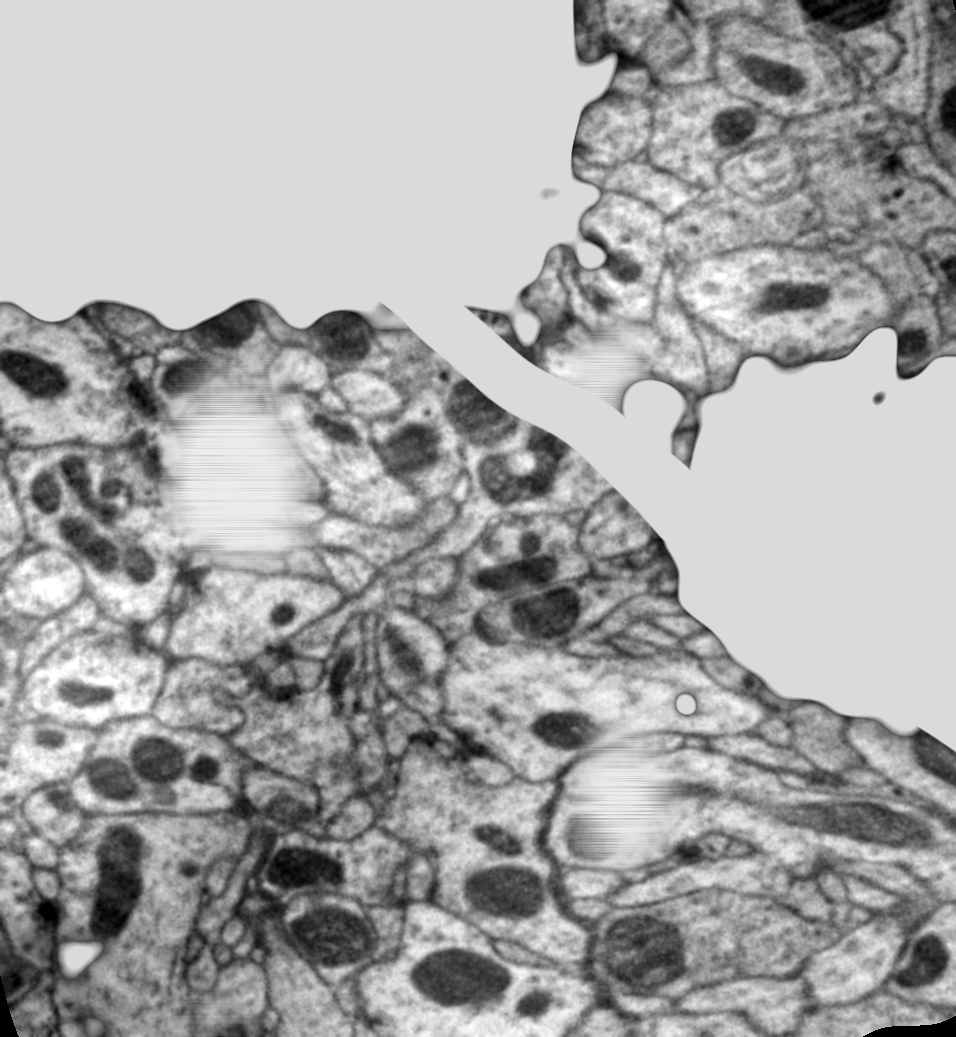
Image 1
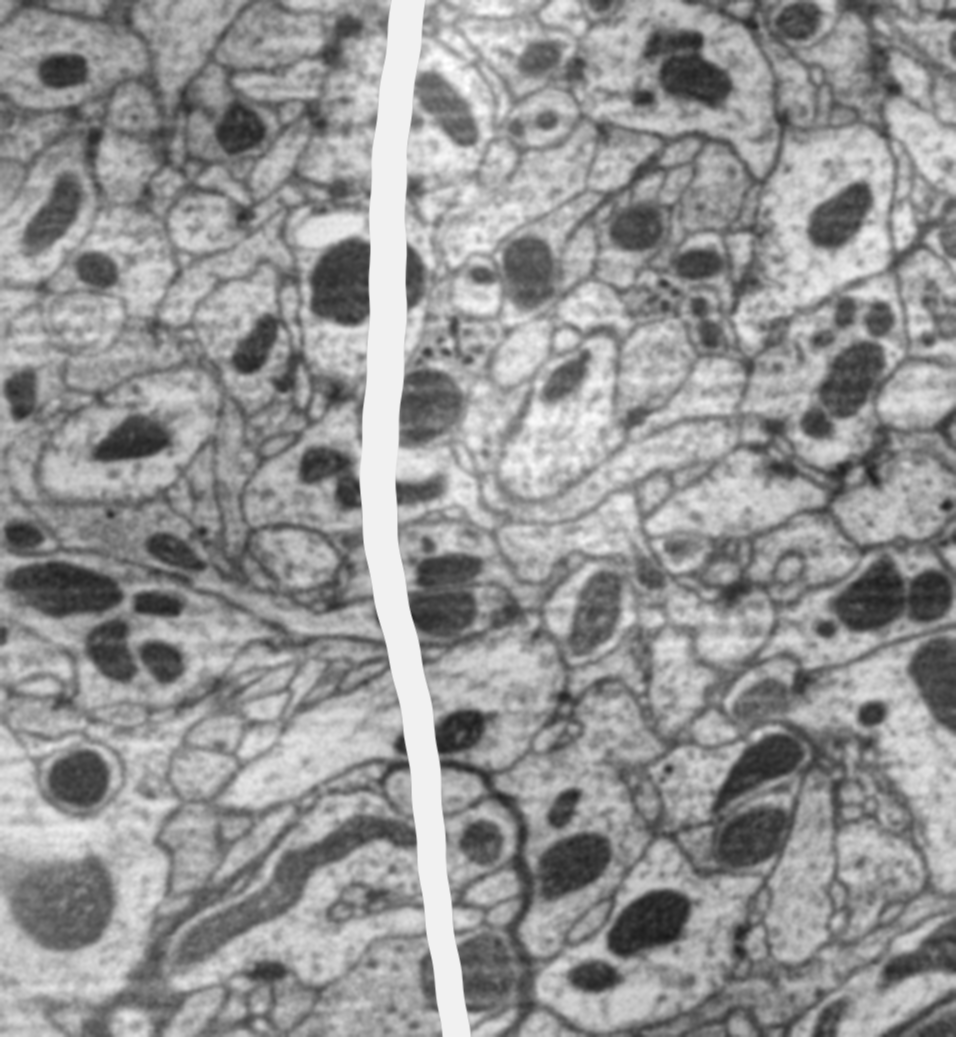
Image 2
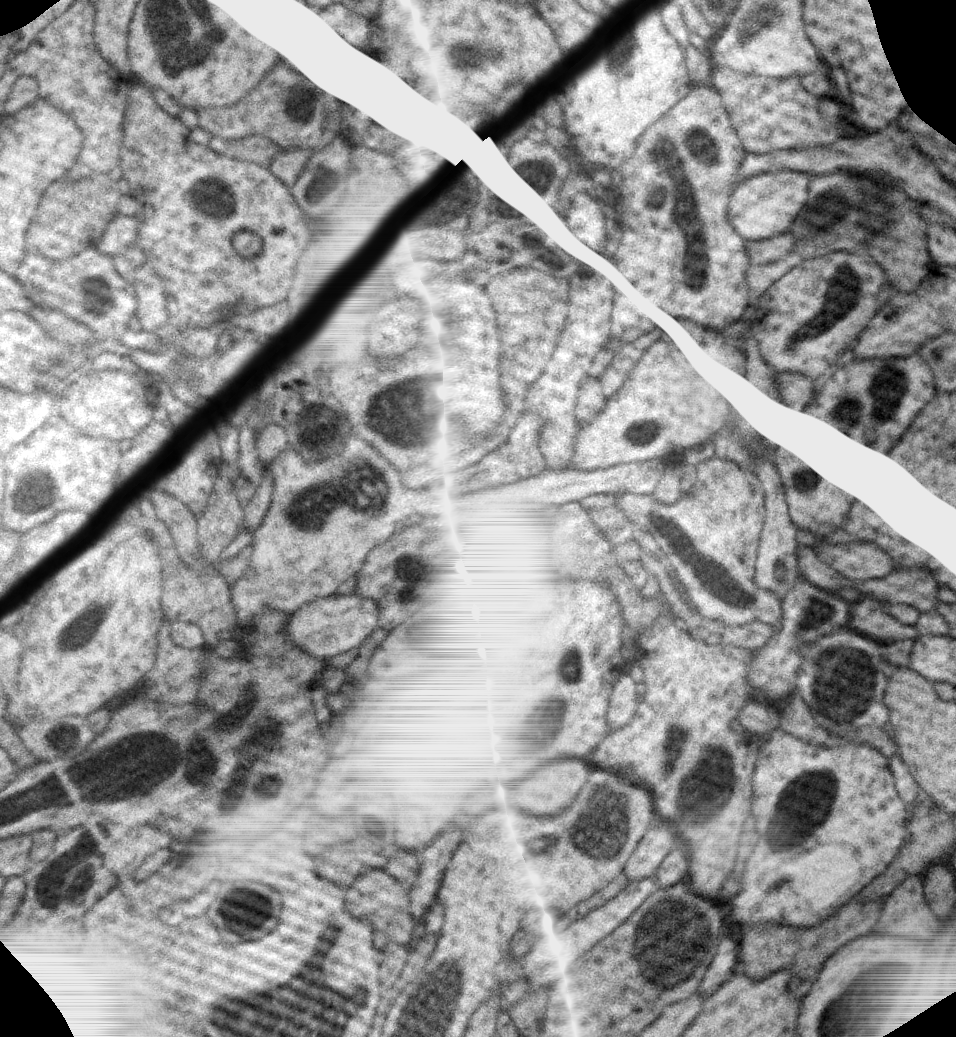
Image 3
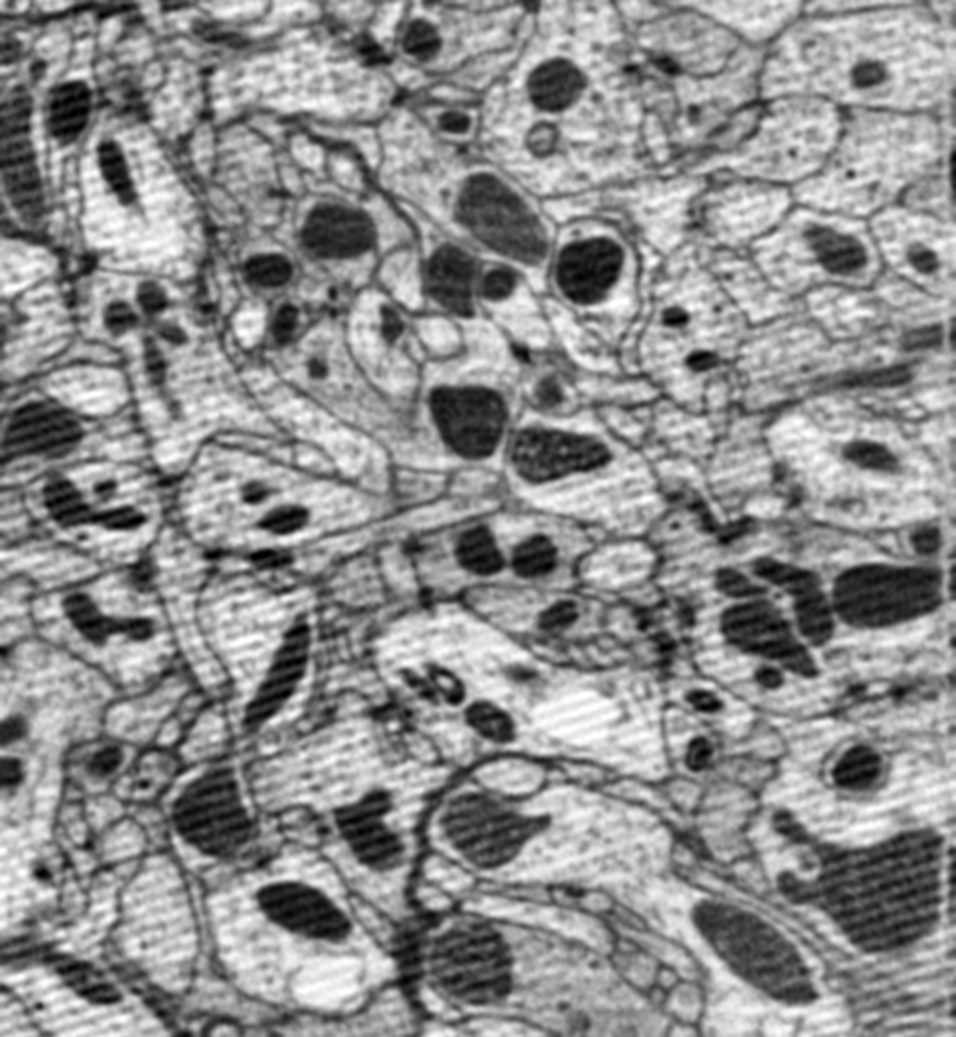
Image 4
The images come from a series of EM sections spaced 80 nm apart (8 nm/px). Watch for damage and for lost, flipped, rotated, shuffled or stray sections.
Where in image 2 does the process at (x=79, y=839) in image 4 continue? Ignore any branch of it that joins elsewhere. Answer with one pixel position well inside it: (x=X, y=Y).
(x=892, y=817)

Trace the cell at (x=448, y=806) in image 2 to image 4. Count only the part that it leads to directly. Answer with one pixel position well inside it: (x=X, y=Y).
(x=512, y=777)

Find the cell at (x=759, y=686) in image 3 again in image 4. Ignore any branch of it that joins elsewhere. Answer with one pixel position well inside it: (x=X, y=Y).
(x=208, y=737)

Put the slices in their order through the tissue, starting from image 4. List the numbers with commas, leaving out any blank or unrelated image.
4, 3, 1, 2

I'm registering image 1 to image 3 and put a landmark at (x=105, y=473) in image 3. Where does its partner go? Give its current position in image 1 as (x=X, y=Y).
(x=669, y=162)

